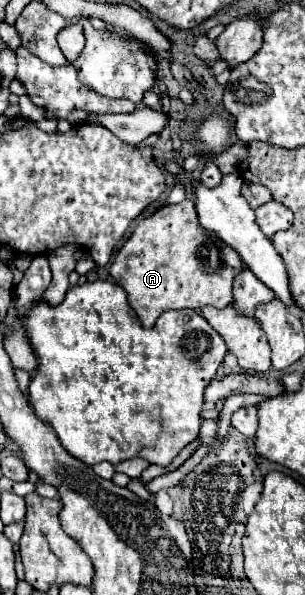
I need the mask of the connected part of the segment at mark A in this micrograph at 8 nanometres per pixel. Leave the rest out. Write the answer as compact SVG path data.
M184 199L182 203L164 205L156 209L150 217L146 217L136 225L130 239L116 253L110 265L110 275L120 287L124 287L124 291L128 291L130 307L136 311L140 323L144 327L152 327L154 321L164 311L170 311L170 309L198 311L204 305L226 307L228 303L232 303L232 279L236 277L236 271L240 271L240 267L242 267L242 259L236 255L236 251L224 245L222 239L212 231L206 231L204 227L200 227L194 201Z

